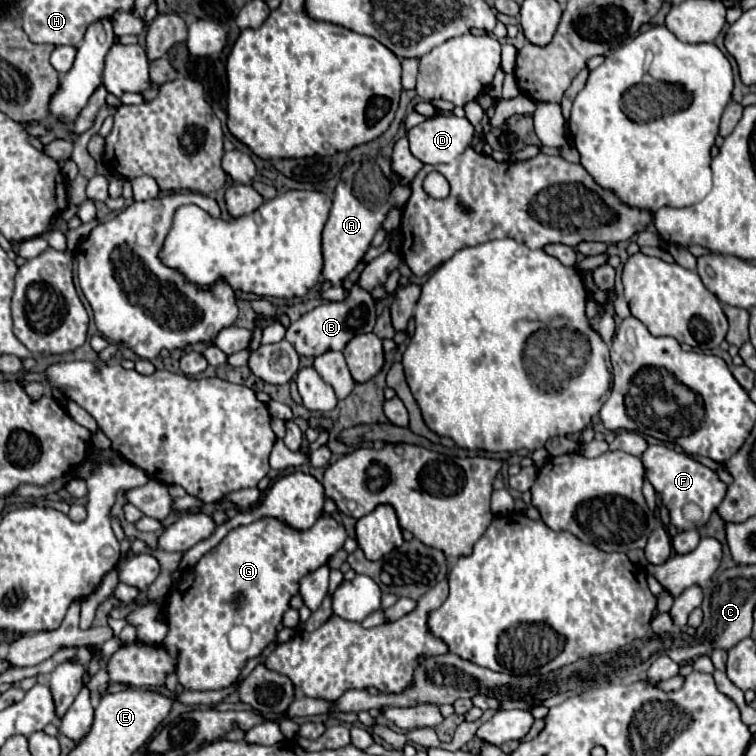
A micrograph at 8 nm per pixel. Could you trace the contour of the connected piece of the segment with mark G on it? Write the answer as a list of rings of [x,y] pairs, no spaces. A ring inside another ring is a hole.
[[[322,515],[308,531],[296,531],[272,517],[230,531],[208,555],[204,555],[188,573],[182,575],[182,579],[170,589],[166,597],[166,623],[170,633],[162,645],[170,651],[180,651],[176,663],[176,677],[180,685],[192,691],[216,691],[232,685],[246,667],[250,655],[258,655],[268,643],[276,639],[276,627],[288,609],[290,597],[298,593],[300,577],[324,565],[338,549],[342,549],[346,537],[348,535],[344,527],[330,515]],[[238,623],[246,625],[252,633],[252,643],[246,651],[234,651],[228,643],[228,633]]]

